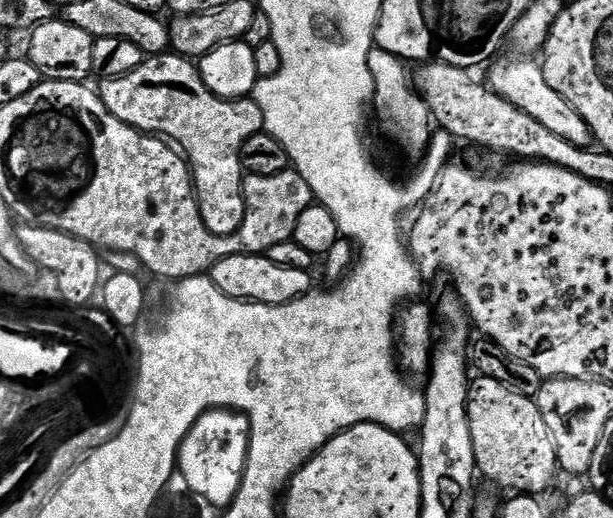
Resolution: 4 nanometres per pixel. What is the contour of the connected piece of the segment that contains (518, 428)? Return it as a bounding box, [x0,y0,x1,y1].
[468,376,557,495]

